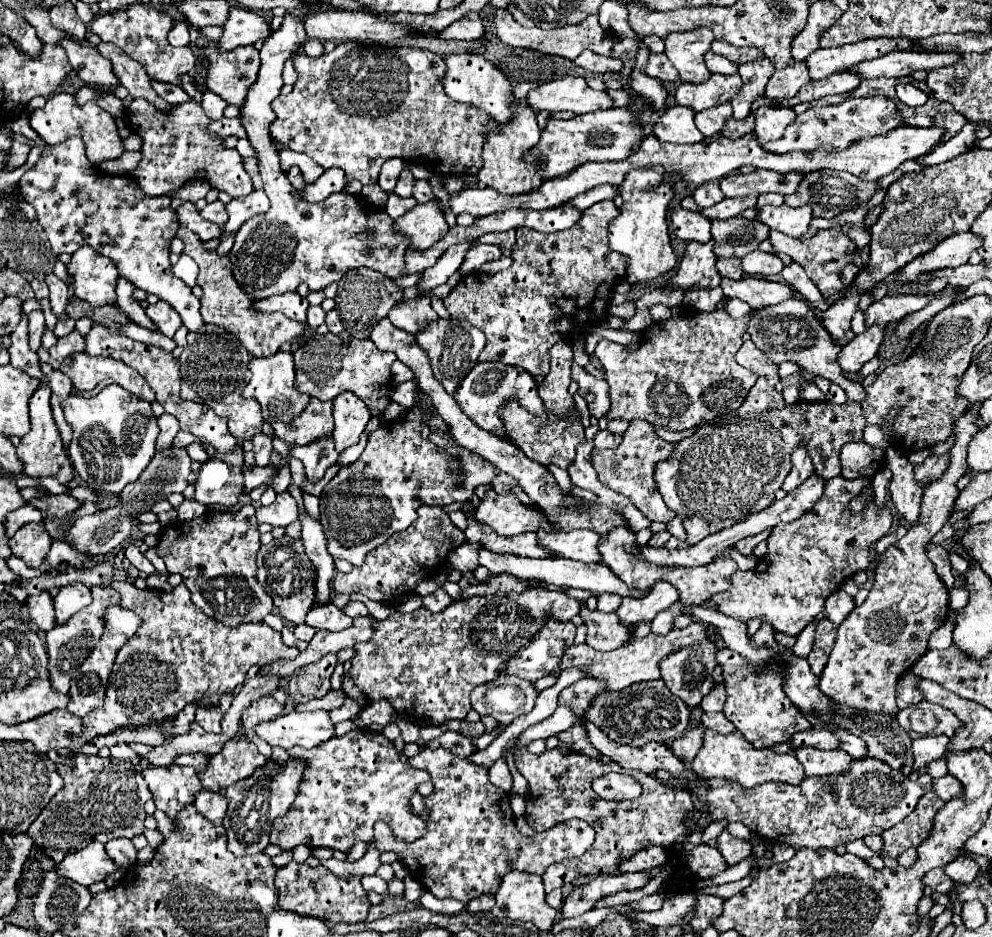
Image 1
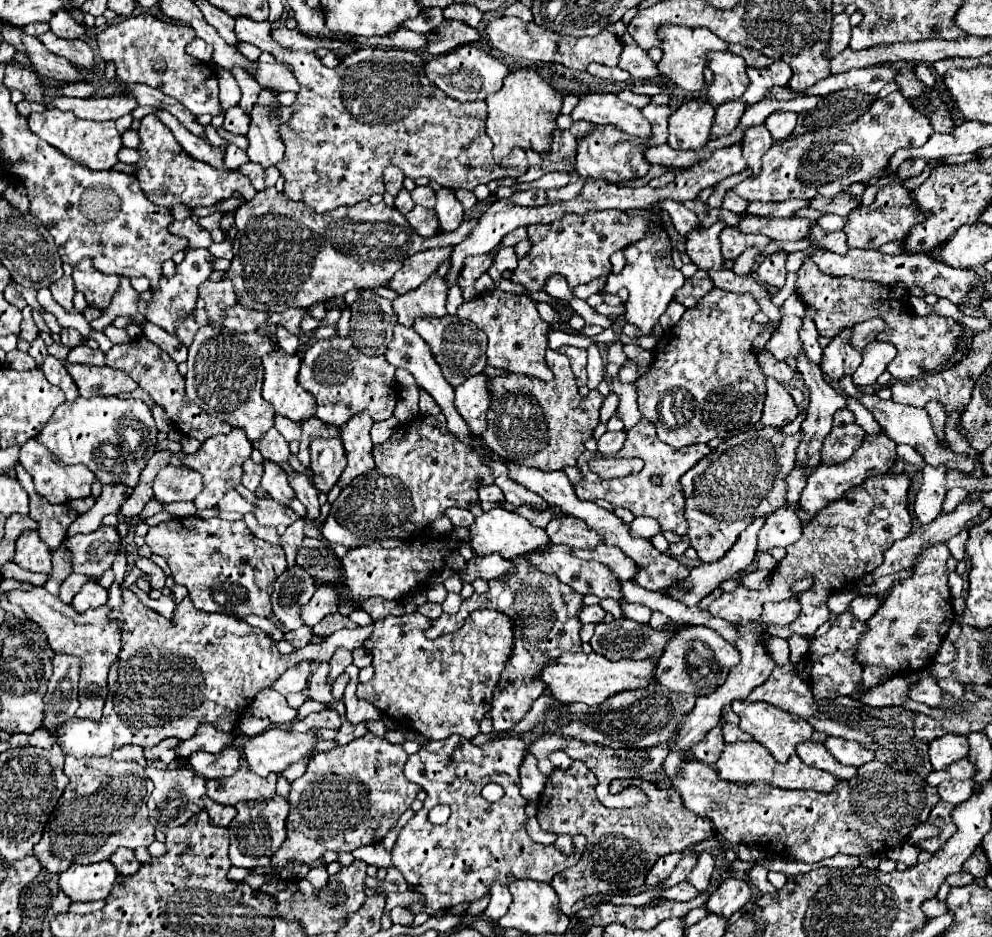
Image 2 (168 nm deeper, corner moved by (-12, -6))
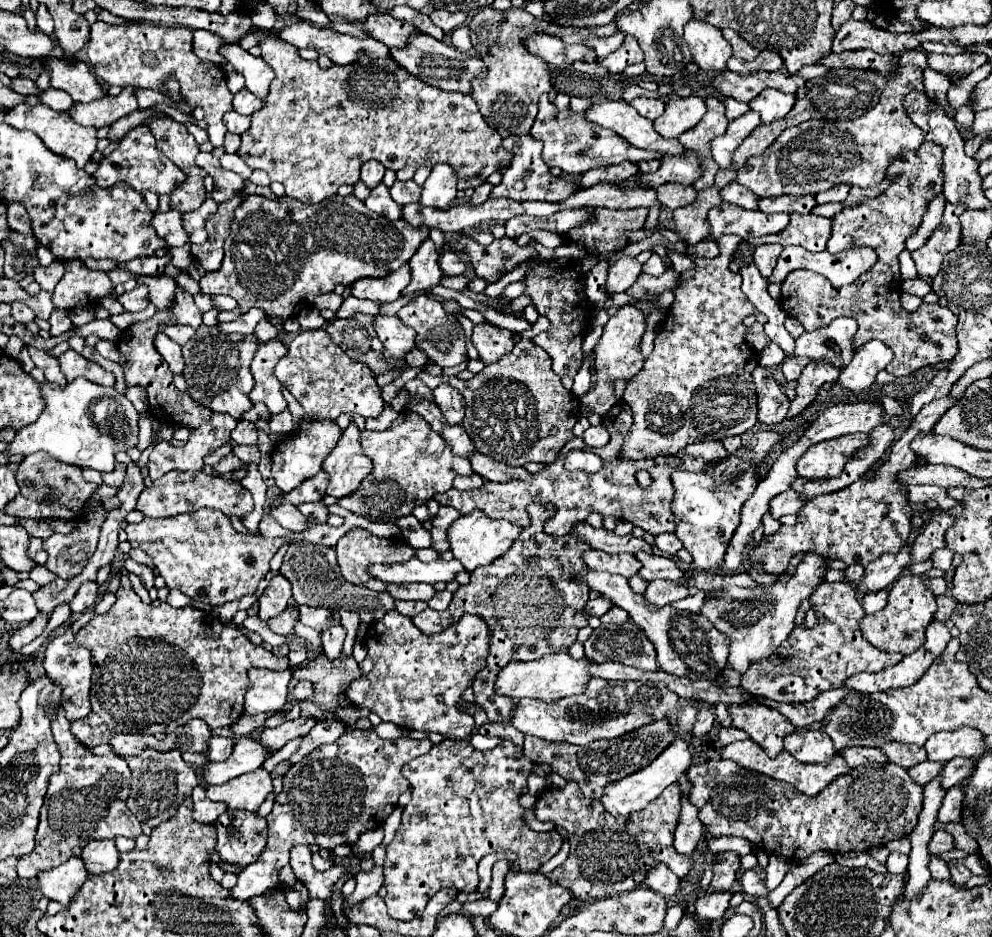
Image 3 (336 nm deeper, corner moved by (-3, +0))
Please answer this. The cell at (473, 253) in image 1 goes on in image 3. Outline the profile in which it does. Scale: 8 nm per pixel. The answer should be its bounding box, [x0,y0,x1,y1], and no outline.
[440,250,466,276]

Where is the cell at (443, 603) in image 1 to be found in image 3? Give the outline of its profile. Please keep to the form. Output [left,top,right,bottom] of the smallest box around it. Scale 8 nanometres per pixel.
[396,600,428,618]

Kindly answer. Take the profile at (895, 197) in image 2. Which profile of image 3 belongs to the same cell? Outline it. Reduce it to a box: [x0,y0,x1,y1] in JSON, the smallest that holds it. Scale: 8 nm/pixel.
[780,142,958,376]

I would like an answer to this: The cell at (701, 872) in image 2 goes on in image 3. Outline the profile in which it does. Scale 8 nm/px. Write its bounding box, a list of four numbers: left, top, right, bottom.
[534,780,692,900]

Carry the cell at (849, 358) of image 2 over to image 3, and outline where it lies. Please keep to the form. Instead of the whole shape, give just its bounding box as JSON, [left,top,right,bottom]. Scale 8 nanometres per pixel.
[788,360,842,416]

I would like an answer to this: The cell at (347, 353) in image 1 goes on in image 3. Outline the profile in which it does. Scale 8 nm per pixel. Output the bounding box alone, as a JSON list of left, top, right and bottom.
[274,328,384,420]

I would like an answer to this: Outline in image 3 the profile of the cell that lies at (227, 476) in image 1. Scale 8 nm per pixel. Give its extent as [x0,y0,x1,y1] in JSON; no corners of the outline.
[148,414,236,480]

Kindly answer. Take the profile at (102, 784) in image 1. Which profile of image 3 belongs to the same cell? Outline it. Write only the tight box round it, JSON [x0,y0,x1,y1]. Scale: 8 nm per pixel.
[18,710,142,878]

